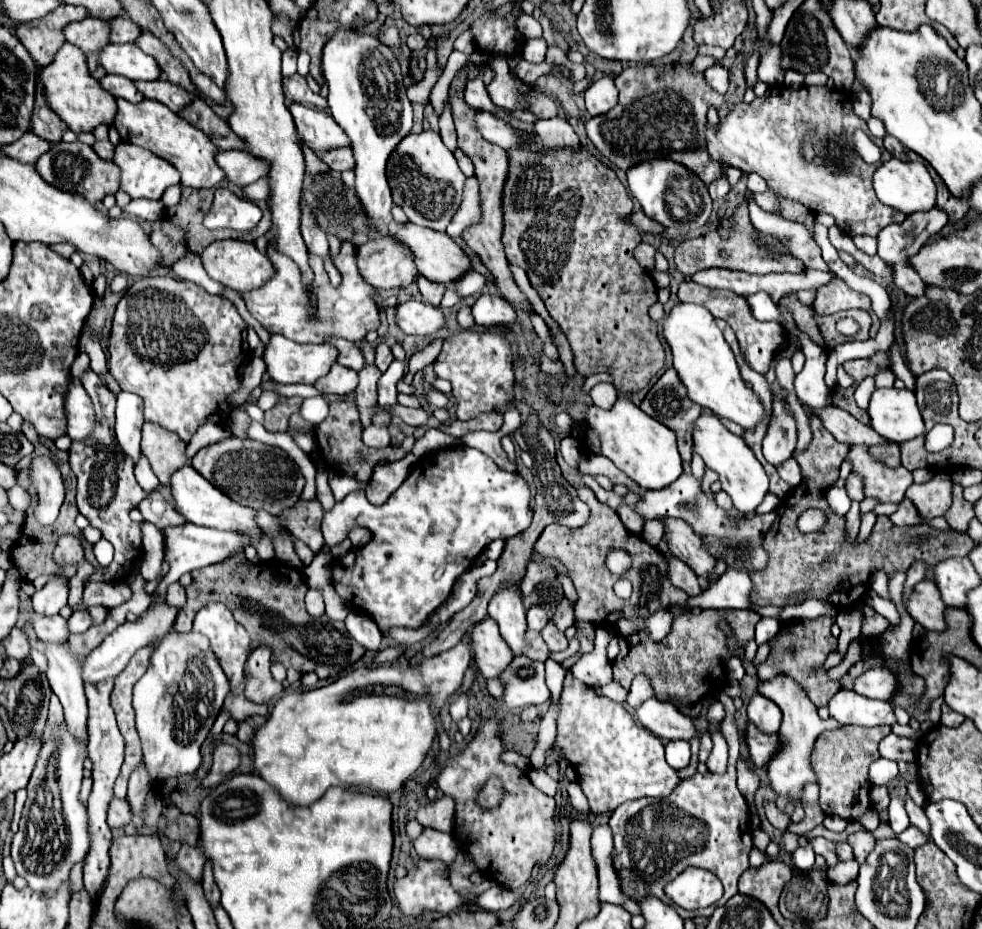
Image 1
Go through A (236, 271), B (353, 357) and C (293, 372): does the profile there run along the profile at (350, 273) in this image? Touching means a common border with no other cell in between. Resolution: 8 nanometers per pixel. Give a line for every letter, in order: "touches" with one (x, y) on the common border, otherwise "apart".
A: touches (267, 279)
B: touches (338, 337)
C: touches (294, 340)

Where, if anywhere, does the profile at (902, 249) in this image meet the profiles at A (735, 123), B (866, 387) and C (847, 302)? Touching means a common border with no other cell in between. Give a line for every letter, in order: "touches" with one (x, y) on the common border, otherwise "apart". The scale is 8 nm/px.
A: touches (891, 224)
B: apart
C: apart

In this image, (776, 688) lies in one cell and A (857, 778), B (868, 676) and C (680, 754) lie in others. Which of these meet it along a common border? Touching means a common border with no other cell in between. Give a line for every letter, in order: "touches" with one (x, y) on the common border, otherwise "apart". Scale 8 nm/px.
A: touches (811, 761)
B: apart
C: apart

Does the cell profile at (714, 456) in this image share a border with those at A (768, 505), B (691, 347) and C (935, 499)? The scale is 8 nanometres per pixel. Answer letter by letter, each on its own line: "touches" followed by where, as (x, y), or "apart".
A: touches (759, 503)
B: touches (711, 412)
C: apart

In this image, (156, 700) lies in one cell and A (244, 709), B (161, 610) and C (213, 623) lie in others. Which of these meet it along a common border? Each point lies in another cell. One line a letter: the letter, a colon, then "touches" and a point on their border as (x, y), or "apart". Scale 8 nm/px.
A: touches (224, 699)
B: touches (161, 637)
C: touches (215, 656)

